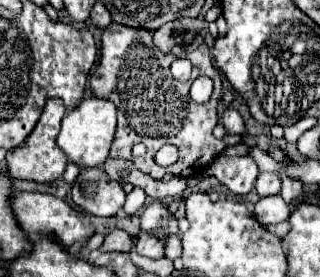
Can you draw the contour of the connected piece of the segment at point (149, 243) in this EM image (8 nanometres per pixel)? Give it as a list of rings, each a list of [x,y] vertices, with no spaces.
[[[141,232],[137,238],[137,254],[159,260],[165,256],[165,244],[167,244],[167,234],[165,236],[153,236],[151,232]]]

